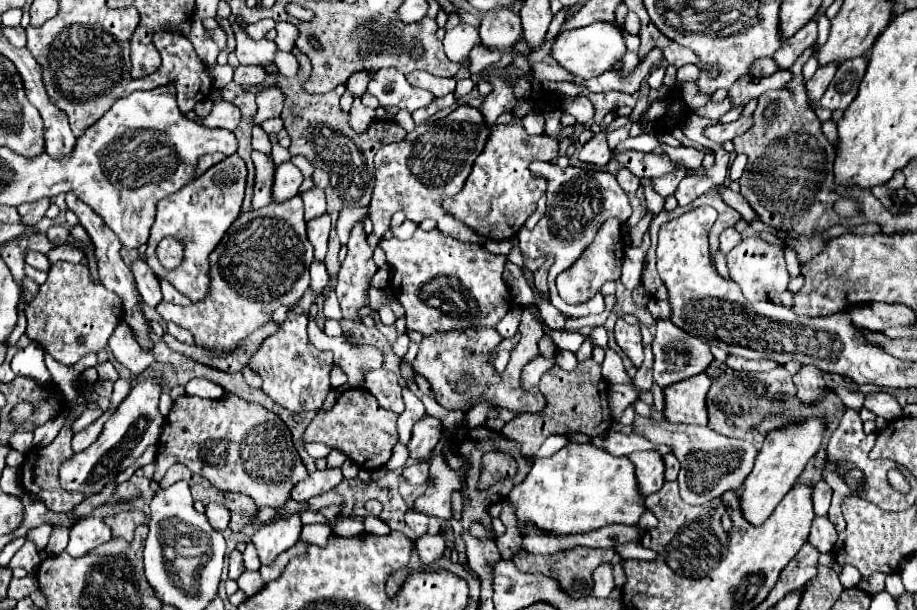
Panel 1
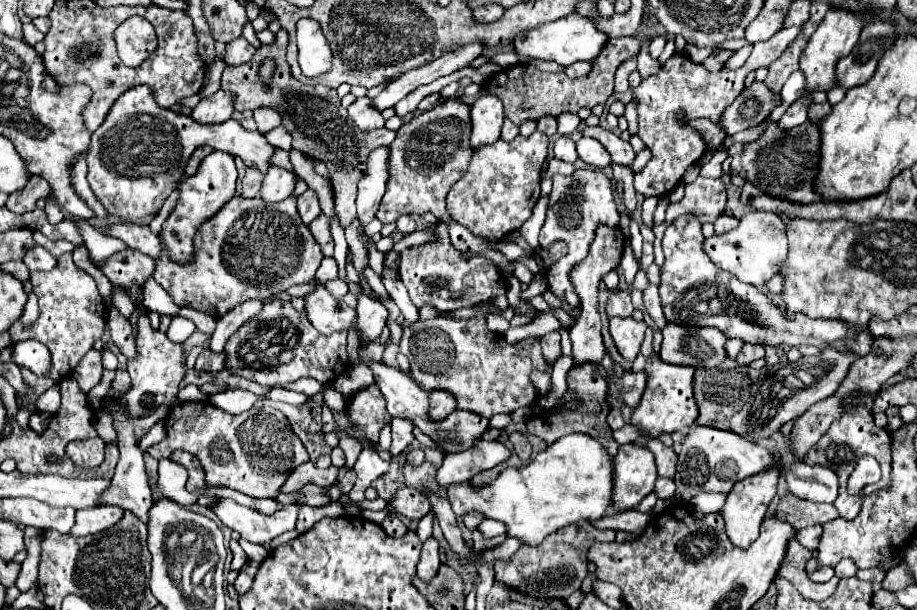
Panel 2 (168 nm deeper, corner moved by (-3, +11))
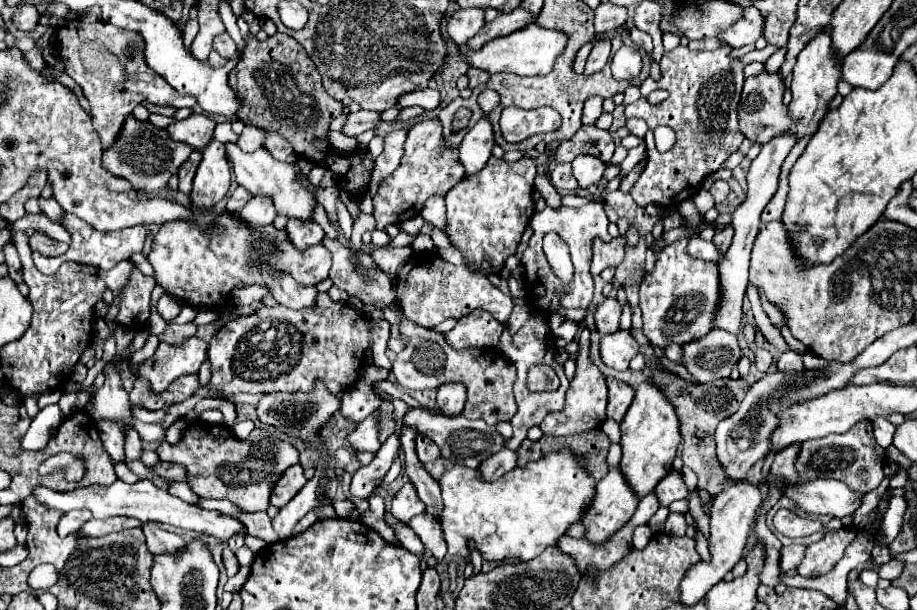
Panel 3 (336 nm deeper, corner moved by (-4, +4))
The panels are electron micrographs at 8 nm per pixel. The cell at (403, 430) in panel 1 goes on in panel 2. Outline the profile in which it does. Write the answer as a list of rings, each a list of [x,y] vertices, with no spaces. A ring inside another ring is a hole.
[[[392,419],[392,447],[390,453],[402,453],[414,441],[414,423],[410,419]]]

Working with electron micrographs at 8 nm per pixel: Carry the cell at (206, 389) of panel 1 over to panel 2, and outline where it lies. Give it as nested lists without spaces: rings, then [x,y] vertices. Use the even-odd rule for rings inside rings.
[[[186,385],[184,389],[178,391],[178,401],[186,401],[186,399],[198,399],[198,401],[208,401],[208,393],[204,393],[198,385]]]

